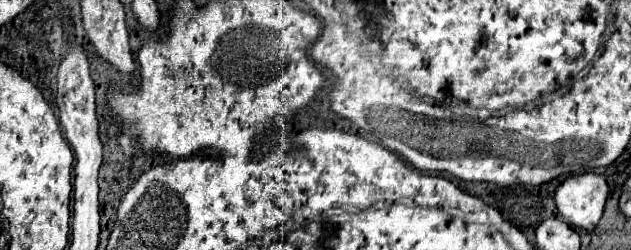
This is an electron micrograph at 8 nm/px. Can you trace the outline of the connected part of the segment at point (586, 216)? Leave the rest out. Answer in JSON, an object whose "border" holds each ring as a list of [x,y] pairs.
{"border":[[[578,174],[564,180],[556,194],[558,212],[568,218],[570,224],[584,230],[594,230],[604,214],[608,198],[606,178],[600,174]]]}

